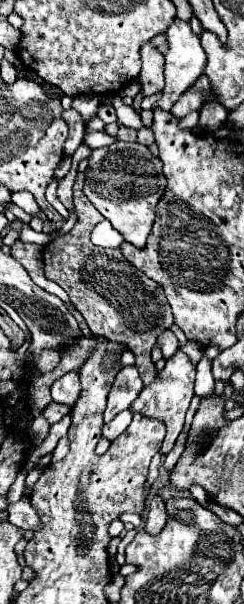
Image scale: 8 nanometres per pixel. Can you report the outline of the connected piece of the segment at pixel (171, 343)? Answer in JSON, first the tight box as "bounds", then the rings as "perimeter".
{"bounds":[156,330,178,358],"perimeter":[[[166,330],[166,332],[162,332],[162,334],[158,336],[158,344],[156,344],[156,346],[162,350],[164,358],[170,358],[170,356],[174,354],[174,350],[178,348],[174,332],[172,332],[172,330]]]}

